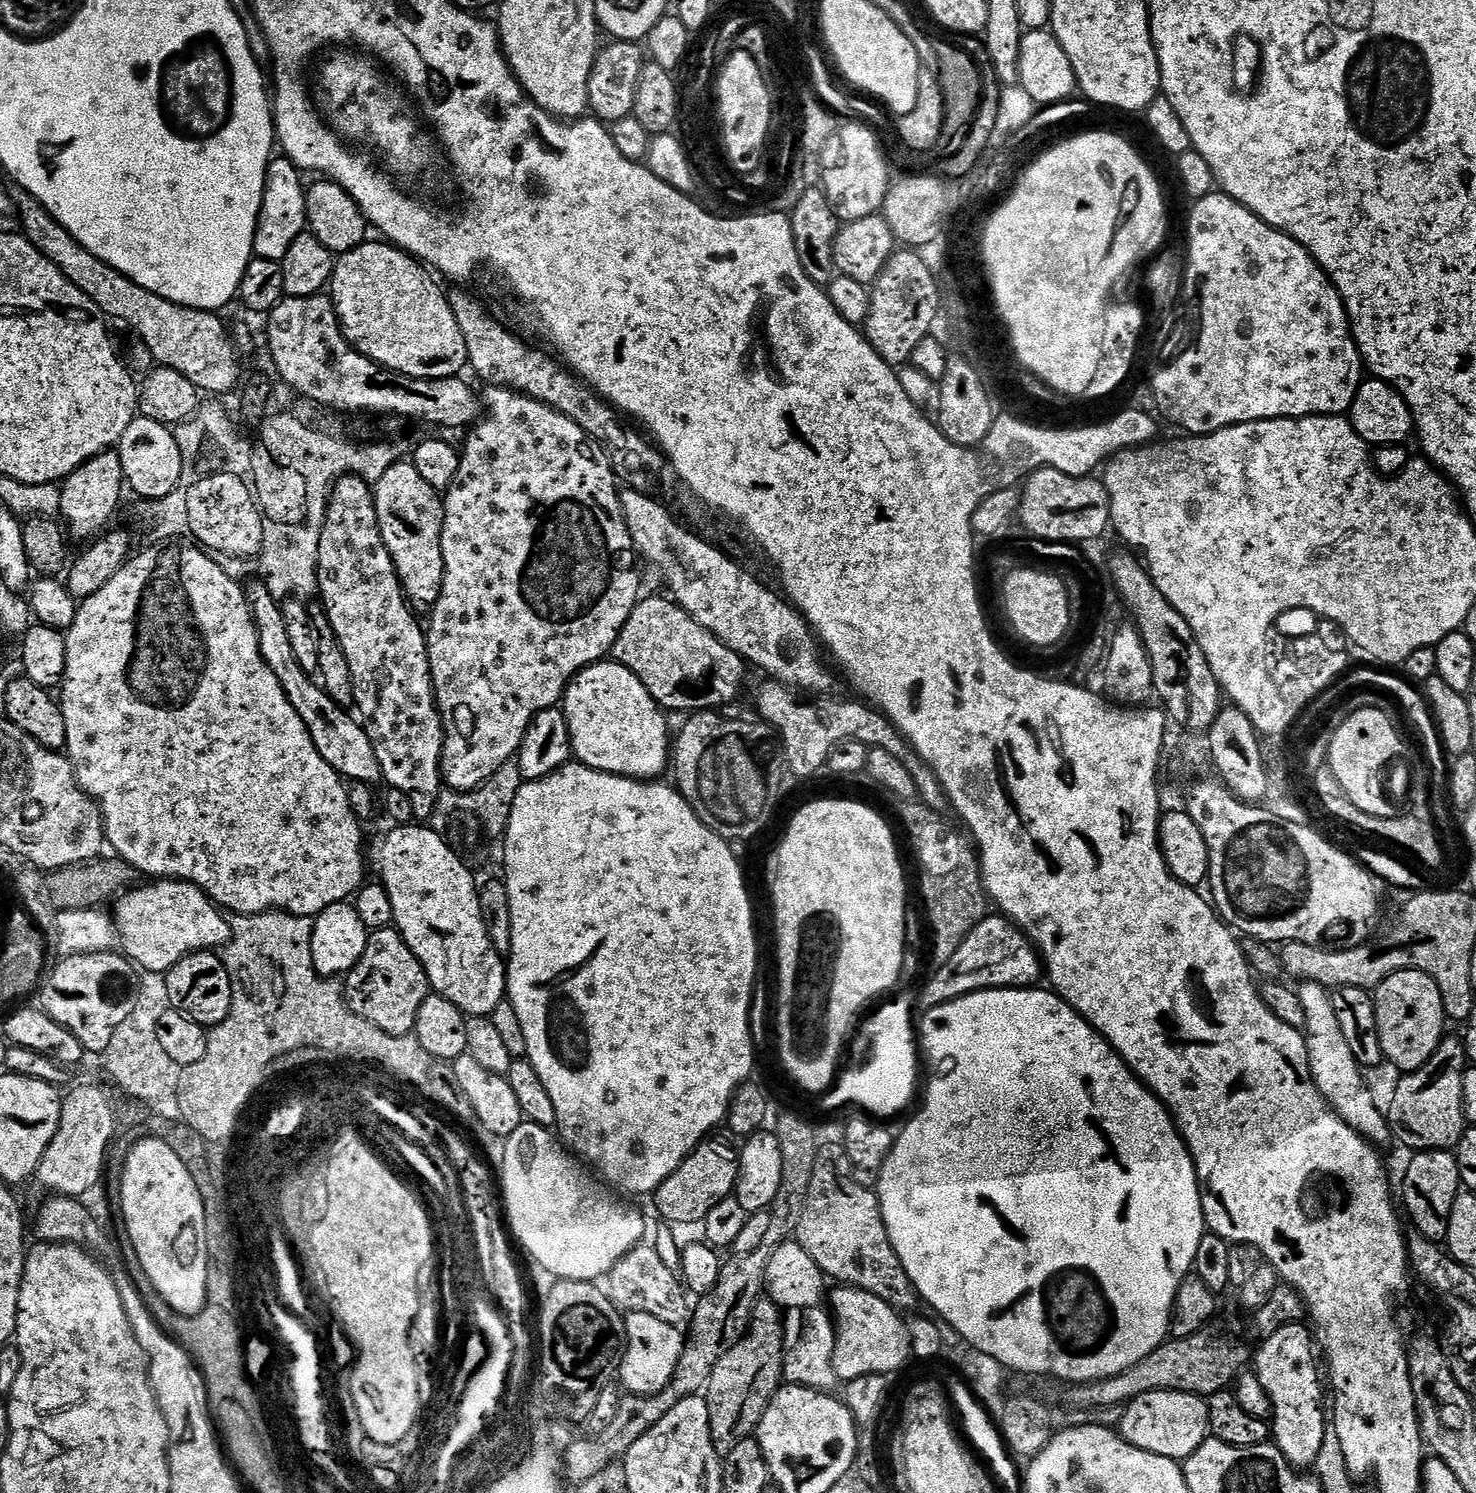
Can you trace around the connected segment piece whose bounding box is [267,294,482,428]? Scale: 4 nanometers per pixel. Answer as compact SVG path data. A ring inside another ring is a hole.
M324 294L284 298L268 317L267 348L278 366L279 379L324 408L392 414L444 428L469 427L482 414L479 395L461 377L416 380L389 372L357 352L344 337L335 304Z

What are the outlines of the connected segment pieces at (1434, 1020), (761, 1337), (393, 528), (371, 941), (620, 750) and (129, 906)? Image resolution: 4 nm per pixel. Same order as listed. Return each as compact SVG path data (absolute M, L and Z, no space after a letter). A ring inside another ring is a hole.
M1416 968L1402 969L1386 977L1374 989L1376 1038L1383 1059L1401 1069L1404 1074L1418 1070L1433 1056L1445 1035L1444 999L1434 982Z
M760 1298L752 1310L743 1337L713 1368L706 1387L710 1410L710 1434L717 1452L726 1454L759 1429L772 1397L782 1387L785 1333L782 1309L769 1298Z
M397 462L374 483L374 495L380 533L396 564L404 595L413 609L431 609L438 602L444 581L444 502L441 493L432 488L410 462Z
M392 926L375 929L369 935L362 958L347 973L343 985L350 1011L394 1036L406 1035L415 1029L418 1010L430 995L423 966Z
M615 662L592 664L573 678L564 691L562 711L572 739L572 754L579 763L599 772L615 776L628 776L631 780L655 781L670 764L669 717L665 715L654 697L642 686L642 682L626 666Z
M160 878L155 882L148 882L145 888L140 887L133 887L123 893L114 904L116 907L114 923L118 944L123 955L131 960L133 965L140 967L141 964L148 972L167 974L176 963L182 958L186 958L191 952L220 950L231 938L231 930L225 920L225 913L209 900L204 891L197 888L195 884L186 884L183 880Z

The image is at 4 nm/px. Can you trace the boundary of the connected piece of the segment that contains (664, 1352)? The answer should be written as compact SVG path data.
M630 1312L623 1317L624 1337L626 1343L619 1357L620 1380L618 1384L625 1393L636 1396L652 1397L670 1382L675 1368L685 1347L685 1337L680 1337L681 1329L674 1324L662 1322L662 1318L654 1318L654 1314Z

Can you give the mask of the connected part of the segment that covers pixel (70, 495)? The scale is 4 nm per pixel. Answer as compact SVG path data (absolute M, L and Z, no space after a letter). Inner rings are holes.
M109 450L99 452L94 458L90 458L78 470L74 470L62 481L61 508L59 515L66 525L69 537L77 536L84 542L99 537L105 531L120 504L120 495L126 492L126 481L122 470L122 458L119 451Z

